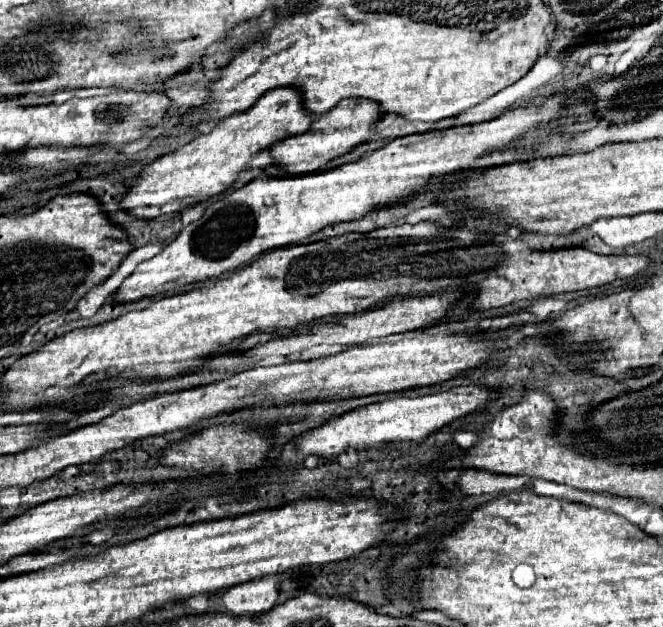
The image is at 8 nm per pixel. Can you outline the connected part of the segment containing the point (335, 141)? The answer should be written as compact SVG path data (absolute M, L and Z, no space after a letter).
M343 99L337 107L333 107L327 115L321 115L315 119L313 129L287 137L271 147L273 151L273 161L277 165L283 165L291 175L295 173L313 173L325 167L329 161L345 155L353 147L357 147L361 141L367 141L375 131L381 121L383 113L379 111L377 101L369 99Z

